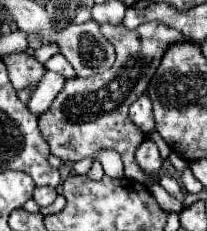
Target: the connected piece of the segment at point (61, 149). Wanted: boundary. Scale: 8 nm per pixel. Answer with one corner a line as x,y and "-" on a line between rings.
143,23
137,29
125,29
123,25
101,25
103,37
111,41
117,51
113,67
101,75
85,79
67,79
63,91
55,97
51,109
39,117
39,131
49,145
49,153
59,157
63,163
73,163
85,157
95,157
101,149
115,149
123,157
125,177
145,185
153,185
159,177
143,173
135,161
135,149
145,139
143,133
131,123
129,107
137,101
149,85
159,61
169,45
191,41
177,29
163,23

